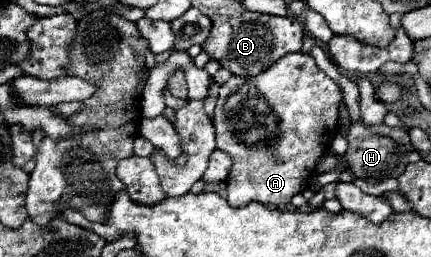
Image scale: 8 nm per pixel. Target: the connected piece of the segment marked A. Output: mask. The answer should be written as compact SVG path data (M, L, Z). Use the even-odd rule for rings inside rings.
M303 52L279 58L259 76L231 76L219 90L213 116L217 148L233 158L233 166L225 180L229 192L227 202L231 206L247 206L251 200L257 200L261 204L283 206L289 204L297 192L305 190L315 174L317 160L329 150L329 142L337 132L341 100L339 86L317 68L311 54Z

